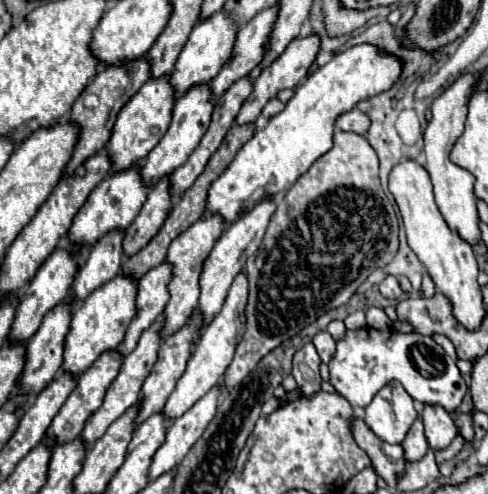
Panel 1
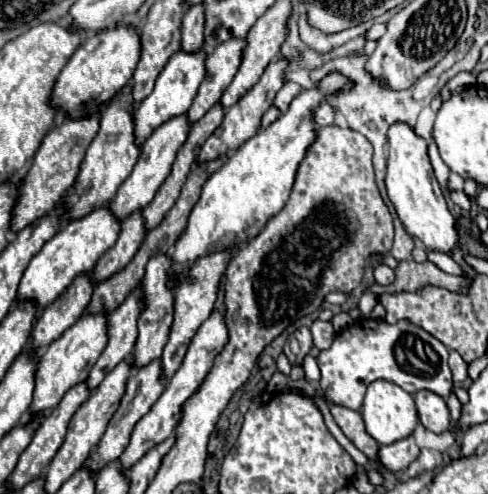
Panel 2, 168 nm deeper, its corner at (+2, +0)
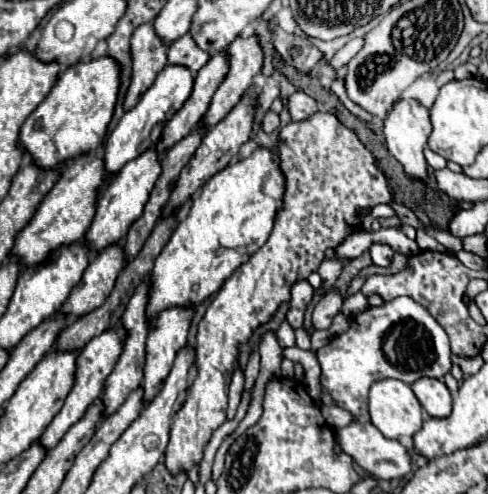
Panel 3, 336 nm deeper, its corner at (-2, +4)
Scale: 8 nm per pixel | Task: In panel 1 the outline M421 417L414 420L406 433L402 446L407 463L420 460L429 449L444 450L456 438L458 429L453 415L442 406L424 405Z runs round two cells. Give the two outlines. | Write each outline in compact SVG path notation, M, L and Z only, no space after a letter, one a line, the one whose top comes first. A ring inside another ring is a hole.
M424 405L421 420L424 423L426 440L429 449L444 450L456 438L458 429L454 425L453 415L442 406Z
M418 417L411 424L401 444L404 448L404 457L407 463L416 462L425 456L429 450L429 444L426 440L424 423L422 423L421 417Z

